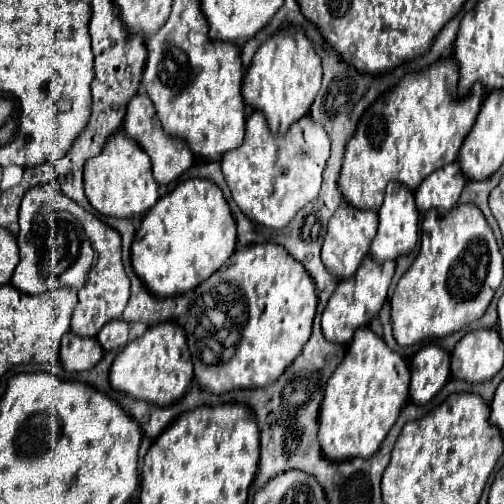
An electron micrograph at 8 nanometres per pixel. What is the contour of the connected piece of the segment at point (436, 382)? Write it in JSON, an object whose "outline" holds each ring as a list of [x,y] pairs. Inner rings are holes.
{"outline":[[[431,344],[411,360],[409,396],[415,404],[427,404],[449,380],[449,352]]]}

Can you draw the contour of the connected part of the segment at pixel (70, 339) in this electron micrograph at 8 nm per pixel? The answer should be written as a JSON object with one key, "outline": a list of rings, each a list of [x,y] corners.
{"outline":[[[67,332],[61,342],[61,364],[67,372],[91,370],[103,356],[101,344],[95,338],[83,338]]]}

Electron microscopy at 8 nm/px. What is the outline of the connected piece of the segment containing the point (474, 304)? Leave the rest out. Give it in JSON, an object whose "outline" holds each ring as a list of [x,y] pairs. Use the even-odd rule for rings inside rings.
{"outline":[[[459,204],[457,208],[453,208],[453,212],[449,212],[449,216],[445,216],[445,220],[441,220],[437,212],[427,212],[421,226],[419,256],[403,274],[391,298],[391,324],[397,344],[411,346],[423,338],[443,338],[479,320],[493,300],[493,294],[497,292],[501,280],[503,256],[499,252],[491,226],[475,204]]]}

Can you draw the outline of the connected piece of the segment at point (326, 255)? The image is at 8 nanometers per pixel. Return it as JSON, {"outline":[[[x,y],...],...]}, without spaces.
{"outline":[[[343,202],[337,208],[333,218],[329,220],[325,242],[323,242],[323,248],[321,248],[321,260],[323,260],[325,268],[329,272],[333,272],[335,280],[341,282],[341,280],[351,278],[355,274],[361,260],[369,254],[369,246],[371,246],[371,240],[375,238],[375,232],[377,232],[377,212],[357,210],[347,202]]]}

